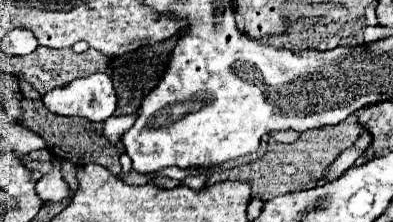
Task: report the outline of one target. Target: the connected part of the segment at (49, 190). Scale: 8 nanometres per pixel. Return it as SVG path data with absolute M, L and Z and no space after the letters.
M54 159L52 163L54 163L54 171L36 181L36 193L38 193L38 197L42 201L60 201L60 199L64 199L64 197L70 195L68 183L62 179L58 161Z

